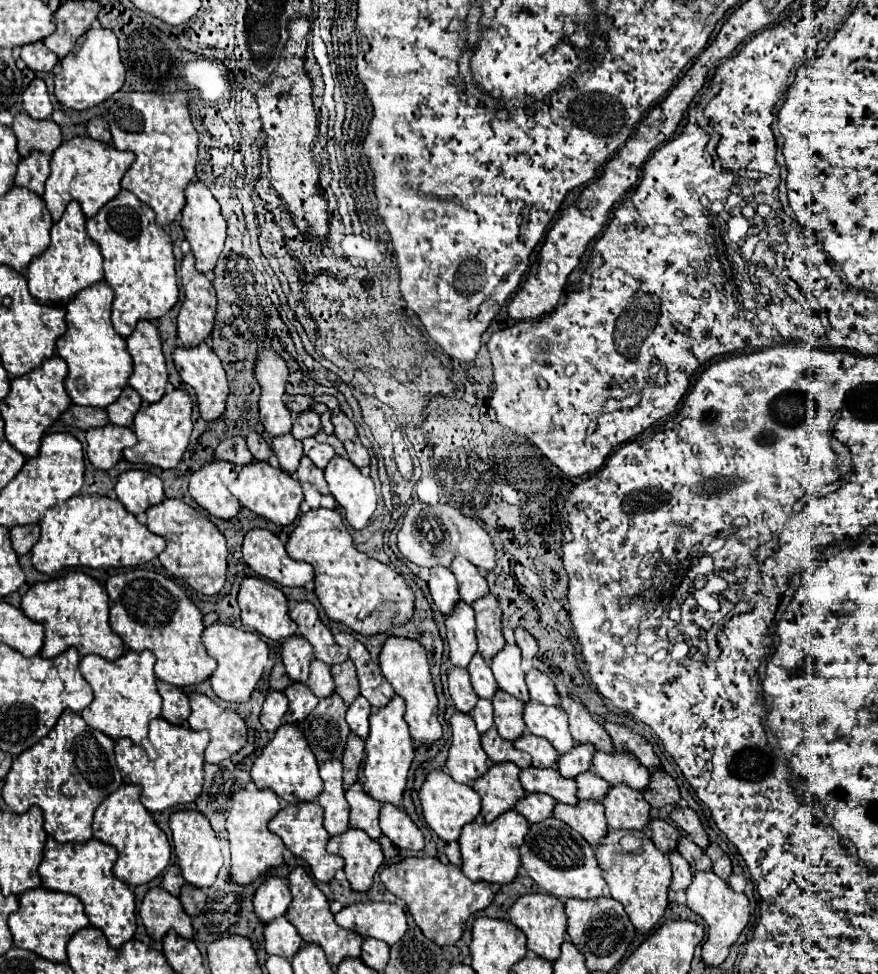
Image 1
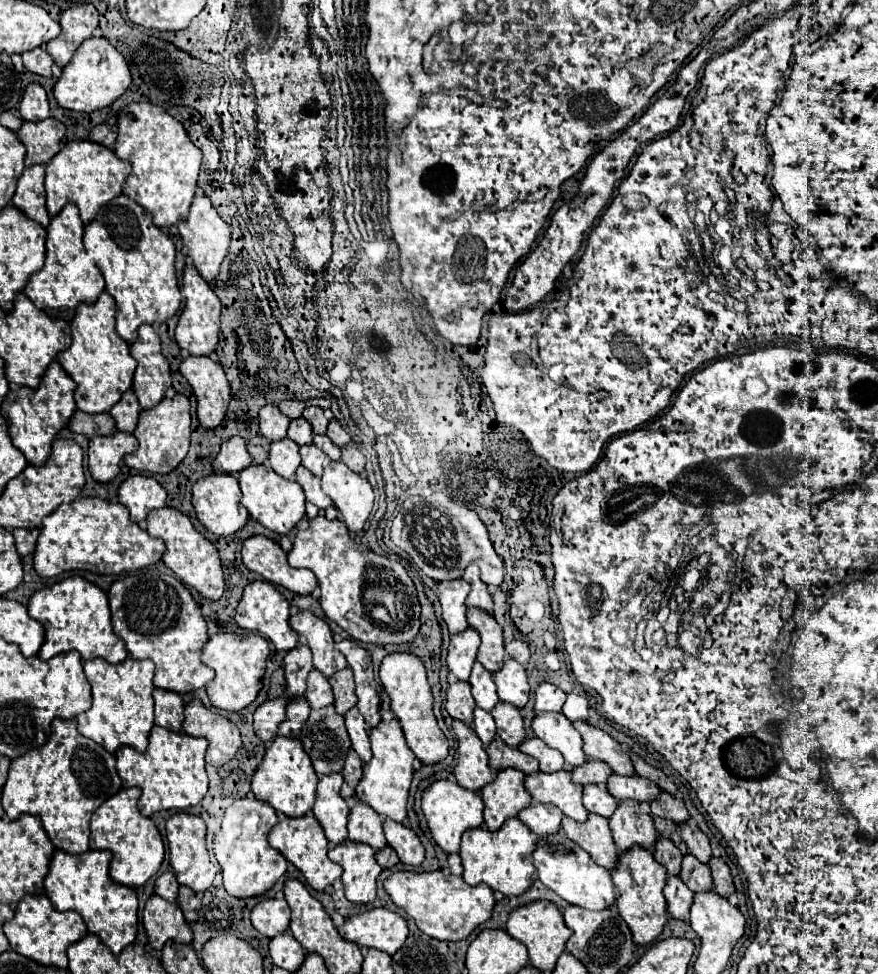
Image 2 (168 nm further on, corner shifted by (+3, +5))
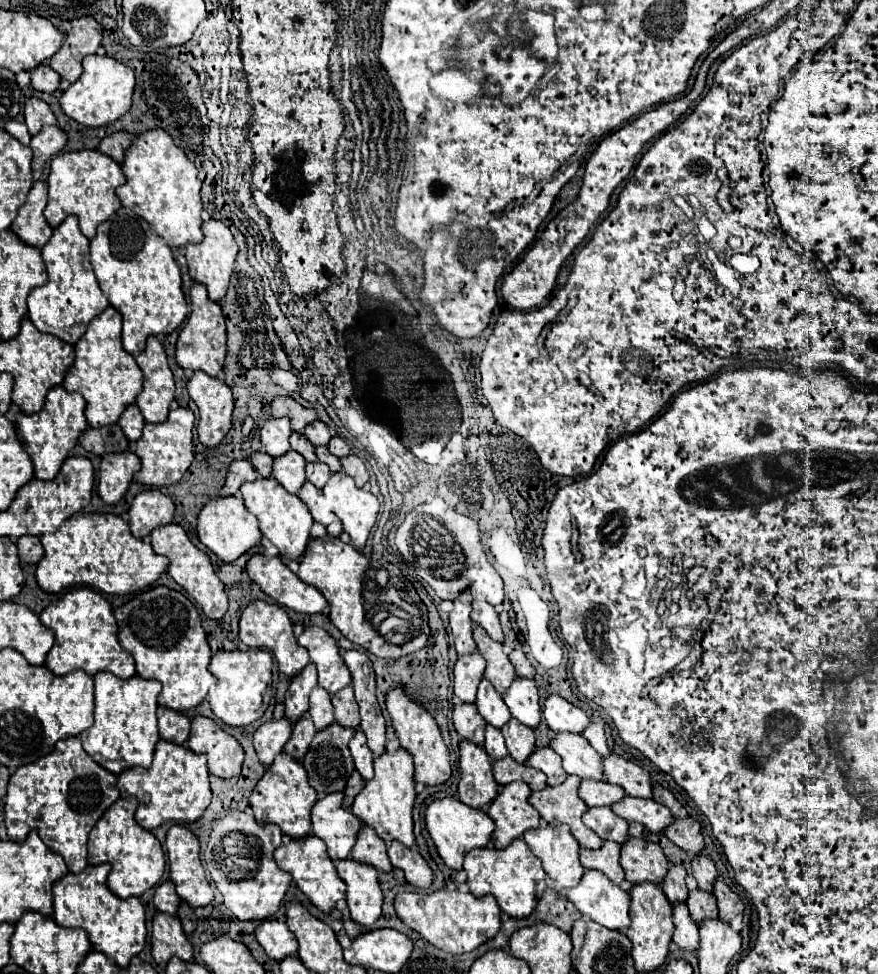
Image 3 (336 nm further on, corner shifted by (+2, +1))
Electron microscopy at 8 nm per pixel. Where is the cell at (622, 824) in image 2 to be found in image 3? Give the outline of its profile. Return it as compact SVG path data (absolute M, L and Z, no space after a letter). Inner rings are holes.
M628 838L626 846L622 846L620 862L626 872L626 882L632 886L640 882L652 882L662 886L668 874L668 860L662 848L642 838Z

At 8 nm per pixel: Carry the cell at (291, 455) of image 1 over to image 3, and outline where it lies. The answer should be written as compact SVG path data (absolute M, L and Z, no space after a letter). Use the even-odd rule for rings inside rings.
M286 452L282 458L276 458L276 460L274 460L272 476L274 476L290 494L298 494L298 490L300 490L302 484L306 482L306 478L304 478L304 466L306 466L306 460L304 460L300 454Z

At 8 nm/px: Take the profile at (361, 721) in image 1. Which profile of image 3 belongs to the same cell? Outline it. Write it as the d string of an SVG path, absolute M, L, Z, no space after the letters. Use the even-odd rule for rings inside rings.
M356 730L354 738L350 740L348 746L350 746L350 754L352 754L352 760L354 760L354 766L360 772L360 776L364 778L364 782L372 780L372 776L374 776L374 770L372 770L374 756L370 754L370 748L366 746L364 734L360 730Z

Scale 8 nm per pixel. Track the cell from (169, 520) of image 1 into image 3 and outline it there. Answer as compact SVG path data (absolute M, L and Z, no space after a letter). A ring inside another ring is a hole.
M178 524L162 526L162 528L154 530L150 534L150 538L152 538L154 552L162 554L162 556L166 556L170 560L168 574L176 580L176 584L180 584L200 604L206 618L220 620L228 610L228 598L224 594L224 584L220 582L220 578L216 576L216 572L214 572L214 568L210 564L210 558L190 542L184 528L178 526Z

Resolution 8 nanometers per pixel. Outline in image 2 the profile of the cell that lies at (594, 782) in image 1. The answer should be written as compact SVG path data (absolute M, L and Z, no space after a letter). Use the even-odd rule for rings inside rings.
M585 784L583 786L583 806L589 812L595 812L595 814L609 818L609 814L613 814L613 810L617 808L617 800L609 794L609 790L605 786Z

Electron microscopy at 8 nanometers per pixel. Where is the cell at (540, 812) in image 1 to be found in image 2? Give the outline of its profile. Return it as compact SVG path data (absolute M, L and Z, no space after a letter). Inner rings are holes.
M533 802L531 806L527 806L525 810L521 810L517 814L517 818L521 822L525 822L537 836L541 834L551 834L551 832L557 832L559 826L561 826L561 810L557 810L557 806L553 804L539 804L539 802Z

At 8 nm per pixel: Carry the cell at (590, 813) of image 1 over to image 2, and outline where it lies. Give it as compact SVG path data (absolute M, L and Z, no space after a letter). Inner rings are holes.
M589 814L585 822L577 822L573 818L563 816L561 828L565 830L565 834L577 842L585 852L589 852L589 856L605 866L605 868L613 868L617 862L617 848L611 836L611 830L607 826L607 820L599 814Z

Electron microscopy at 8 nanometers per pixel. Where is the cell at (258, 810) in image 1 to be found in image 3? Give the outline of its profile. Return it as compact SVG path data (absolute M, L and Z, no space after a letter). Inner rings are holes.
M230 812L218 820L210 834L204 862L210 880L216 884L224 898L224 906L240 920L268 920L272 918L290 886L290 876L280 872L272 854L282 844L282 834L274 824L258 824L252 814ZM230 832L242 832L248 836L226 836Z

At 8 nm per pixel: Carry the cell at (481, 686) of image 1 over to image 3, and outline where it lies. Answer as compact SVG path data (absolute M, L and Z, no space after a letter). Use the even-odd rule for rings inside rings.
M486 678L478 686L476 708L478 708L480 716L486 720L486 724L490 724L490 726L494 726L498 730L506 722L510 722L510 718L512 718L512 714L510 714L508 706L504 704L502 696L498 696L498 692L490 686L490 682L486 682Z

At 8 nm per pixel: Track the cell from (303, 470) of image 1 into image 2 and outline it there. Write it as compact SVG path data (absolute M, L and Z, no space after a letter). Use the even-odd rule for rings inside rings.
M299 466L299 468L297 468L295 480L301 484L301 488L303 488L303 492L305 492L307 500L309 500L309 502L313 502L317 508L325 510L327 506L331 506L331 504L333 504L333 502L331 502L331 498L323 492L319 478L317 478L317 476L313 476L305 466Z

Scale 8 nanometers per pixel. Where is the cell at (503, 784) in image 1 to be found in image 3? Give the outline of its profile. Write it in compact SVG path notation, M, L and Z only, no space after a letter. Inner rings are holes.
M512 782L504 786L498 798L488 808L488 816L494 820L496 830L492 846L502 850L510 846L516 838L522 838L526 830L540 826L540 814L528 802L530 788L524 782Z

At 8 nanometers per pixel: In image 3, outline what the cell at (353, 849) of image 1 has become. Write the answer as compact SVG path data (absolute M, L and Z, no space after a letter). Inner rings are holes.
M346 860L334 862L338 876L346 882L346 902L350 916L356 924L372 926L382 914L382 890L378 884L378 872L372 866Z

